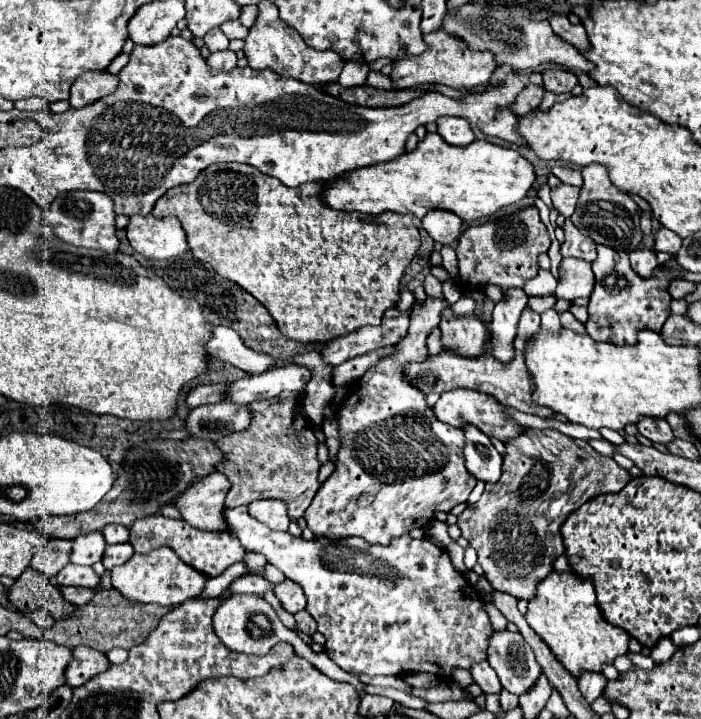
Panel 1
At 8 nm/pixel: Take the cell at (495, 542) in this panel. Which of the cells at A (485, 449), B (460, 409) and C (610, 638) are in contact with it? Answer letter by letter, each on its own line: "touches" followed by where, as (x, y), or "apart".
A: touches (500, 474)
B: touches (514, 437)
C: touches (537, 583)

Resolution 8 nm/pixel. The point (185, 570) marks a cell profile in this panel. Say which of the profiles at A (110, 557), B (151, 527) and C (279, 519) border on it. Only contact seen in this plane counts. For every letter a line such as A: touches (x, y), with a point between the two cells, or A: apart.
A: touches (122, 563)
B: touches (177, 556)
C: apart

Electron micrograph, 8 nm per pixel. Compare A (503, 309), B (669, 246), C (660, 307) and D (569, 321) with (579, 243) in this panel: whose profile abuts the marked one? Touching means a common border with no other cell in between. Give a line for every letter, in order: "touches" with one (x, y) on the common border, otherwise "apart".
A: apart
B: apart
C: touches (596, 253)
D: apart

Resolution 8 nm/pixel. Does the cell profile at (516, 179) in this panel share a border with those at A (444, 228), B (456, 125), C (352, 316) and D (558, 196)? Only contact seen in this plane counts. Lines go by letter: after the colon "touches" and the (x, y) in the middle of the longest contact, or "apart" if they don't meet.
A: touches (444, 209)
B: touches (451, 143)
C: touches (363, 211)
D: apart

